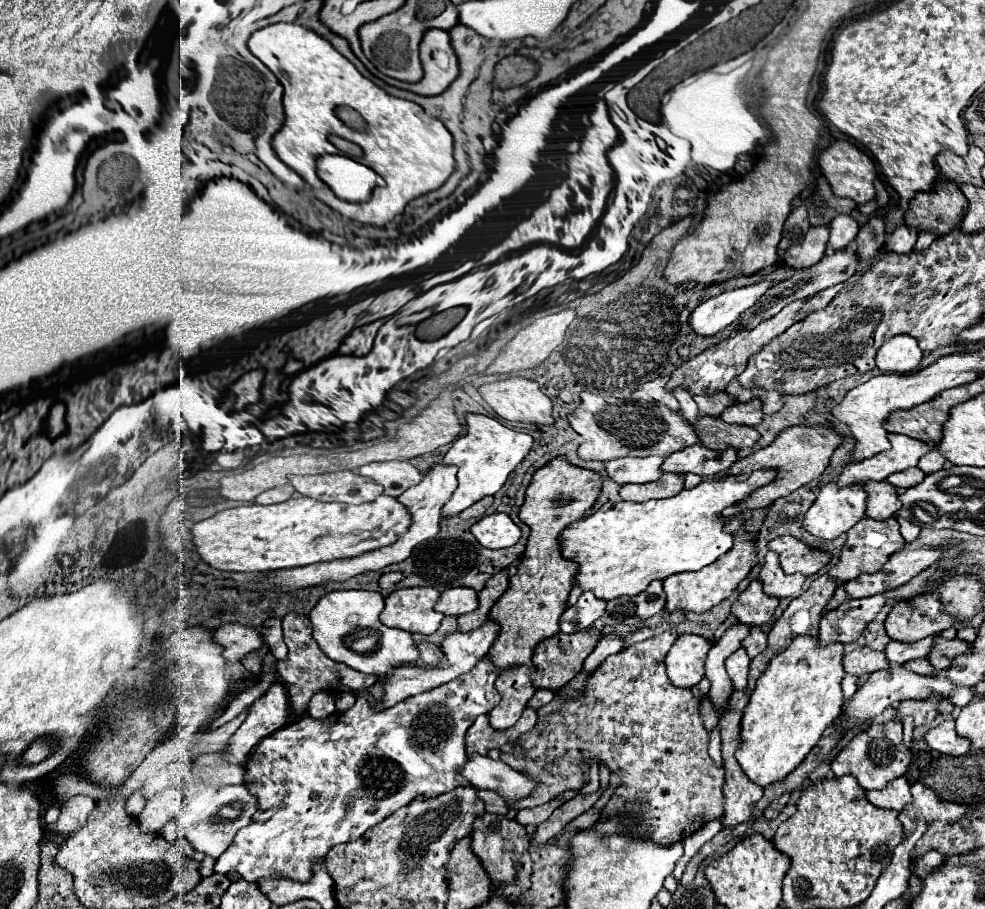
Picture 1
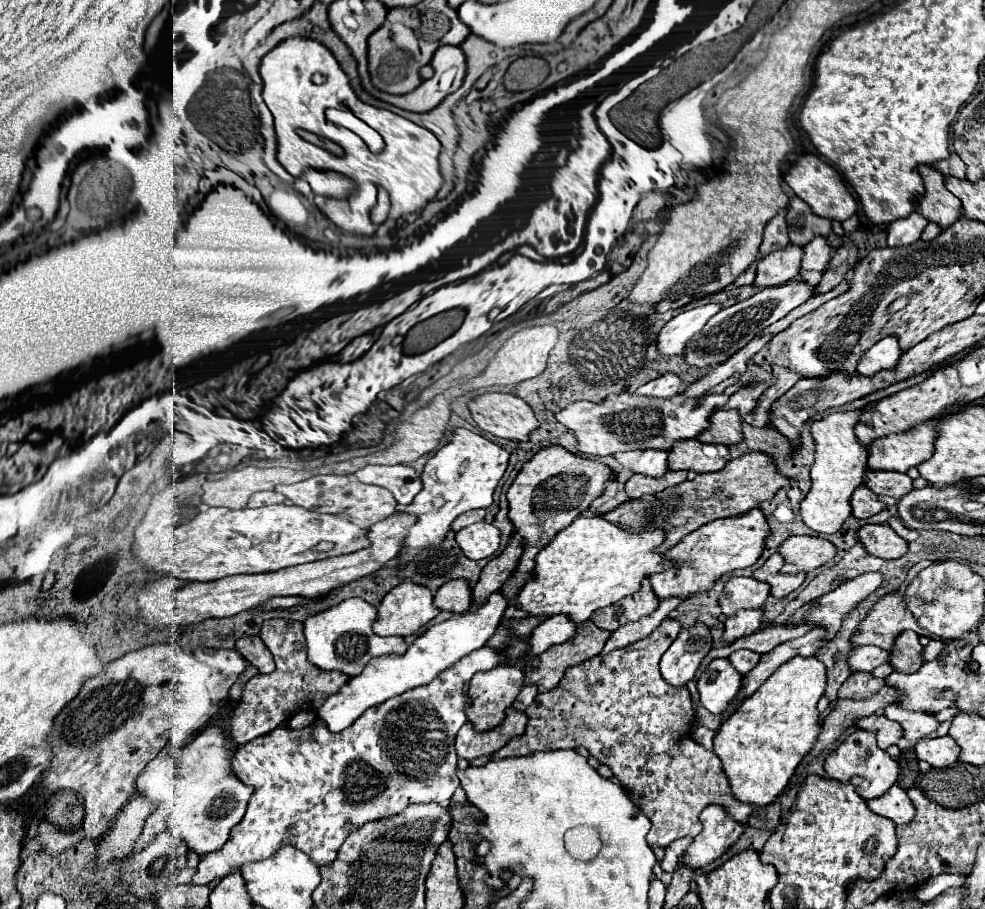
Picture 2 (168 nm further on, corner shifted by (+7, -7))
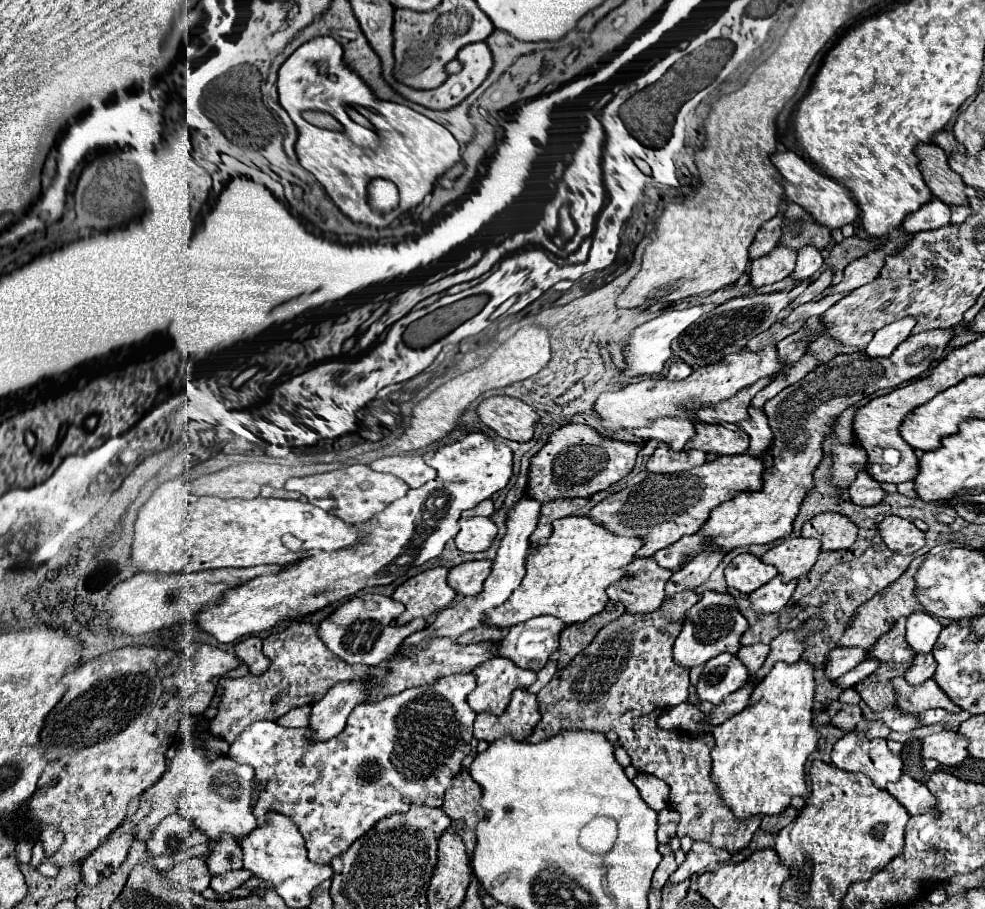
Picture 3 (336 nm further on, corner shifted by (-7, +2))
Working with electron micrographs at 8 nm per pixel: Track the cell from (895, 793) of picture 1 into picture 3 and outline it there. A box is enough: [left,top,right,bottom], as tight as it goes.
[886,775,934,815]

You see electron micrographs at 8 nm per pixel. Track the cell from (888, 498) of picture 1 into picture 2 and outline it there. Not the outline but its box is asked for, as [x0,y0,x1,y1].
[850,484,886,520]

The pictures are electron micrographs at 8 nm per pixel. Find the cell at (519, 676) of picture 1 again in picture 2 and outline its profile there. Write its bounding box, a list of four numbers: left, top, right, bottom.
[466,664,524,732]

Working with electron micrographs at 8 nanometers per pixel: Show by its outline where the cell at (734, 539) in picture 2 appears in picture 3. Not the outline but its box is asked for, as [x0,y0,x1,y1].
[654,329,952,569]

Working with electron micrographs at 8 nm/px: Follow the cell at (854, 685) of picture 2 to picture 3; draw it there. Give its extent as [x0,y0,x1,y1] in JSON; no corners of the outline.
[854,679,896,713]

